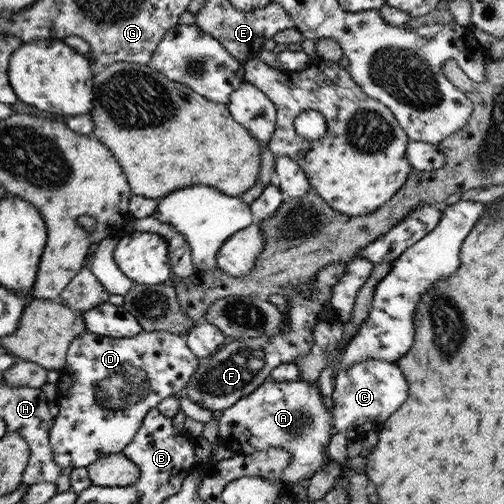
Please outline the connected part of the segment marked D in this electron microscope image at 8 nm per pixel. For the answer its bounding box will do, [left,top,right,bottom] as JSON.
[49,330,200,471]

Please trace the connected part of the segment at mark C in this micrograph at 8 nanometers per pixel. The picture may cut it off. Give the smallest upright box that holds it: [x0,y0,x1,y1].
[332,358,409,441]

